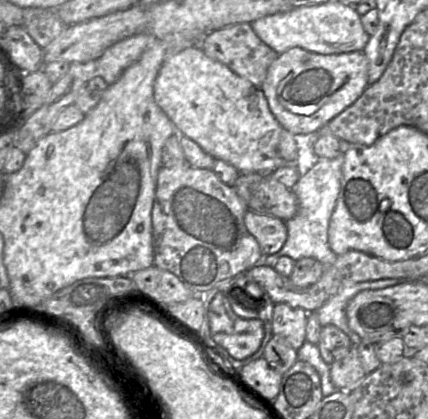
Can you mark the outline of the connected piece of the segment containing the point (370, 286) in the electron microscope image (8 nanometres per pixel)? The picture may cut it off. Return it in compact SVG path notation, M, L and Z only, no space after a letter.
M385 278L355 283L330 297L317 311L320 325L335 325L341 329L351 340L353 345L360 343L361 338L353 332L347 321L346 307L349 301L362 290L376 290L401 283L402 279Z

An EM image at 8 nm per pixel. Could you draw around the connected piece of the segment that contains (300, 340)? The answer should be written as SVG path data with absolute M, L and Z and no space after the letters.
M285 303L274 305L272 333L283 337L287 344L298 350L306 341L308 313L301 308L293 308Z

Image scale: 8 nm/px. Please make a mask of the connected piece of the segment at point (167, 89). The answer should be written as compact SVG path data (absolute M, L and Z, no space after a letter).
M201 46L185 48L163 62L154 81L154 99L173 122L179 135L187 136L214 159L231 164L240 173L271 174L280 167L298 166L294 134L277 121L263 91L226 65L208 57Z

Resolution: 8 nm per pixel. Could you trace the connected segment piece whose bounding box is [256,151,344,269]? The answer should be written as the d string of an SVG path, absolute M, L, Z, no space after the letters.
M342 151L333 159L320 158L311 169L299 177L291 188L298 201L298 211L293 218L285 221L287 239L278 252L268 256L262 254L256 265L274 267L281 256L288 256L294 261L306 257L315 258L323 264L324 269L334 264L337 255L329 246L328 228L341 188L341 174L344 164L342 158Z

